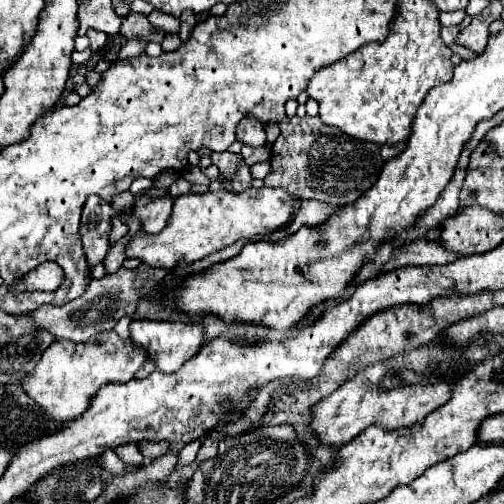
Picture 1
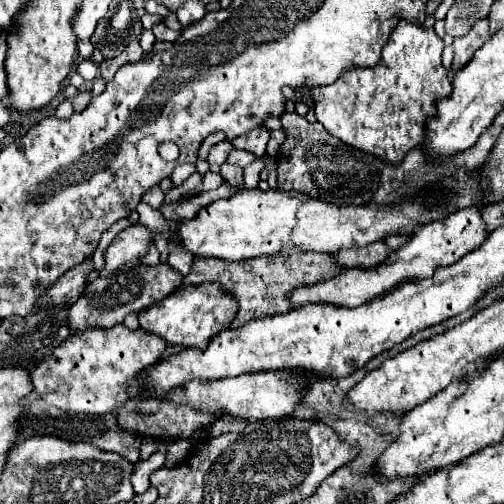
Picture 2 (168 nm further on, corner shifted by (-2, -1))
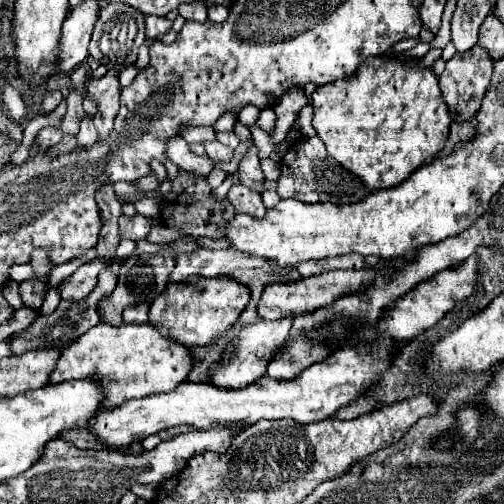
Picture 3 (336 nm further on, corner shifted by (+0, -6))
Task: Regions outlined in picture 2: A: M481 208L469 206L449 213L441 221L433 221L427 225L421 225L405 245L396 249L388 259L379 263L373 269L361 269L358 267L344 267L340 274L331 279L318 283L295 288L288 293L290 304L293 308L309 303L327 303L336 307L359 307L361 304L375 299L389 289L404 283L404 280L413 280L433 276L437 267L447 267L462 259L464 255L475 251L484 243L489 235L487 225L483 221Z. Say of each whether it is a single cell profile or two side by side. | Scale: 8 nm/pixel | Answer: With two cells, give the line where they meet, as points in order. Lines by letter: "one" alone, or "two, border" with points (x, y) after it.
A: one

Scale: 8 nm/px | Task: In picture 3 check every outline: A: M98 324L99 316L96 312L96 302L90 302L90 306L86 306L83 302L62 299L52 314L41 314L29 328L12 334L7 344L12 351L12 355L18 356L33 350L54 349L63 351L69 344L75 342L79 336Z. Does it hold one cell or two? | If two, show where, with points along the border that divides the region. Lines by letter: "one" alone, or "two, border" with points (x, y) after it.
A: one

